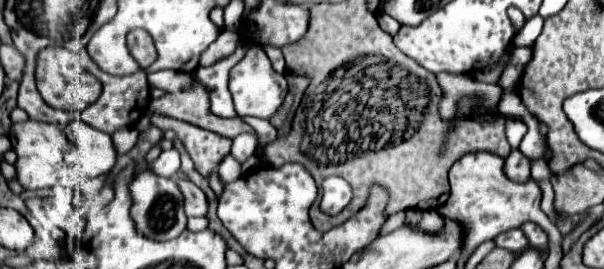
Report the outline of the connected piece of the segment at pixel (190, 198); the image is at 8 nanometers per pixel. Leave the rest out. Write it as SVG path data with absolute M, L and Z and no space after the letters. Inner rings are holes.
M177 179L177 183L179 183L179 187L183 189L183 195L185 195L185 213L187 213L187 217L205 217L207 209L209 209L205 193L191 181Z

